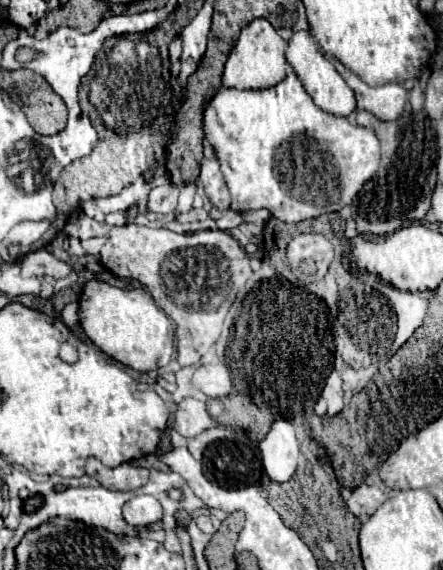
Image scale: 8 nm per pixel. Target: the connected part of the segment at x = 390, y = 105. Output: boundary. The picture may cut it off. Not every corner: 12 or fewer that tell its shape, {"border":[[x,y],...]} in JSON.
{"border":[[356,74],[348,86],[358,110],[396,120],[406,104],[406,88],[390,82],[370,88]]}

